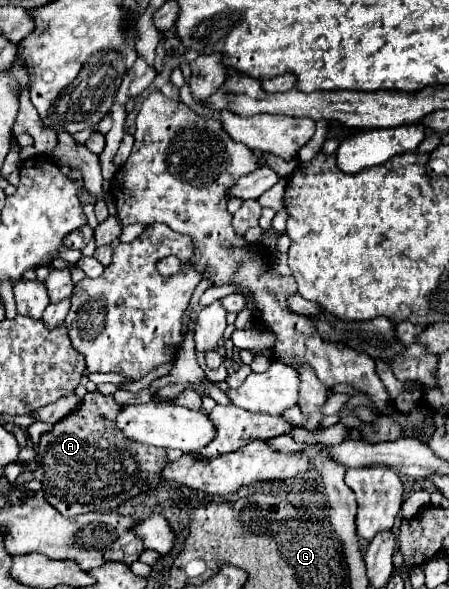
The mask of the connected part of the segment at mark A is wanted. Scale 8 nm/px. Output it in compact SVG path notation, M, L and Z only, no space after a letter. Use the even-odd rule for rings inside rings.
M100 391L86 393L82 403L70 415L60 419L50 431L44 433L44 437L40 437L40 443L36 449L38 467L34 471L20 475L18 479L24 483L32 479L40 481L46 501L54 509L58 509L64 517L74 517L88 511L116 511L128 499L144 491L152 491L160 483L158 473L168 465L166 451L160 447L142 445L122 437L122 433L118 433L116 429L116 413L120 409L122 407L114 401L112 395L102 395Z

